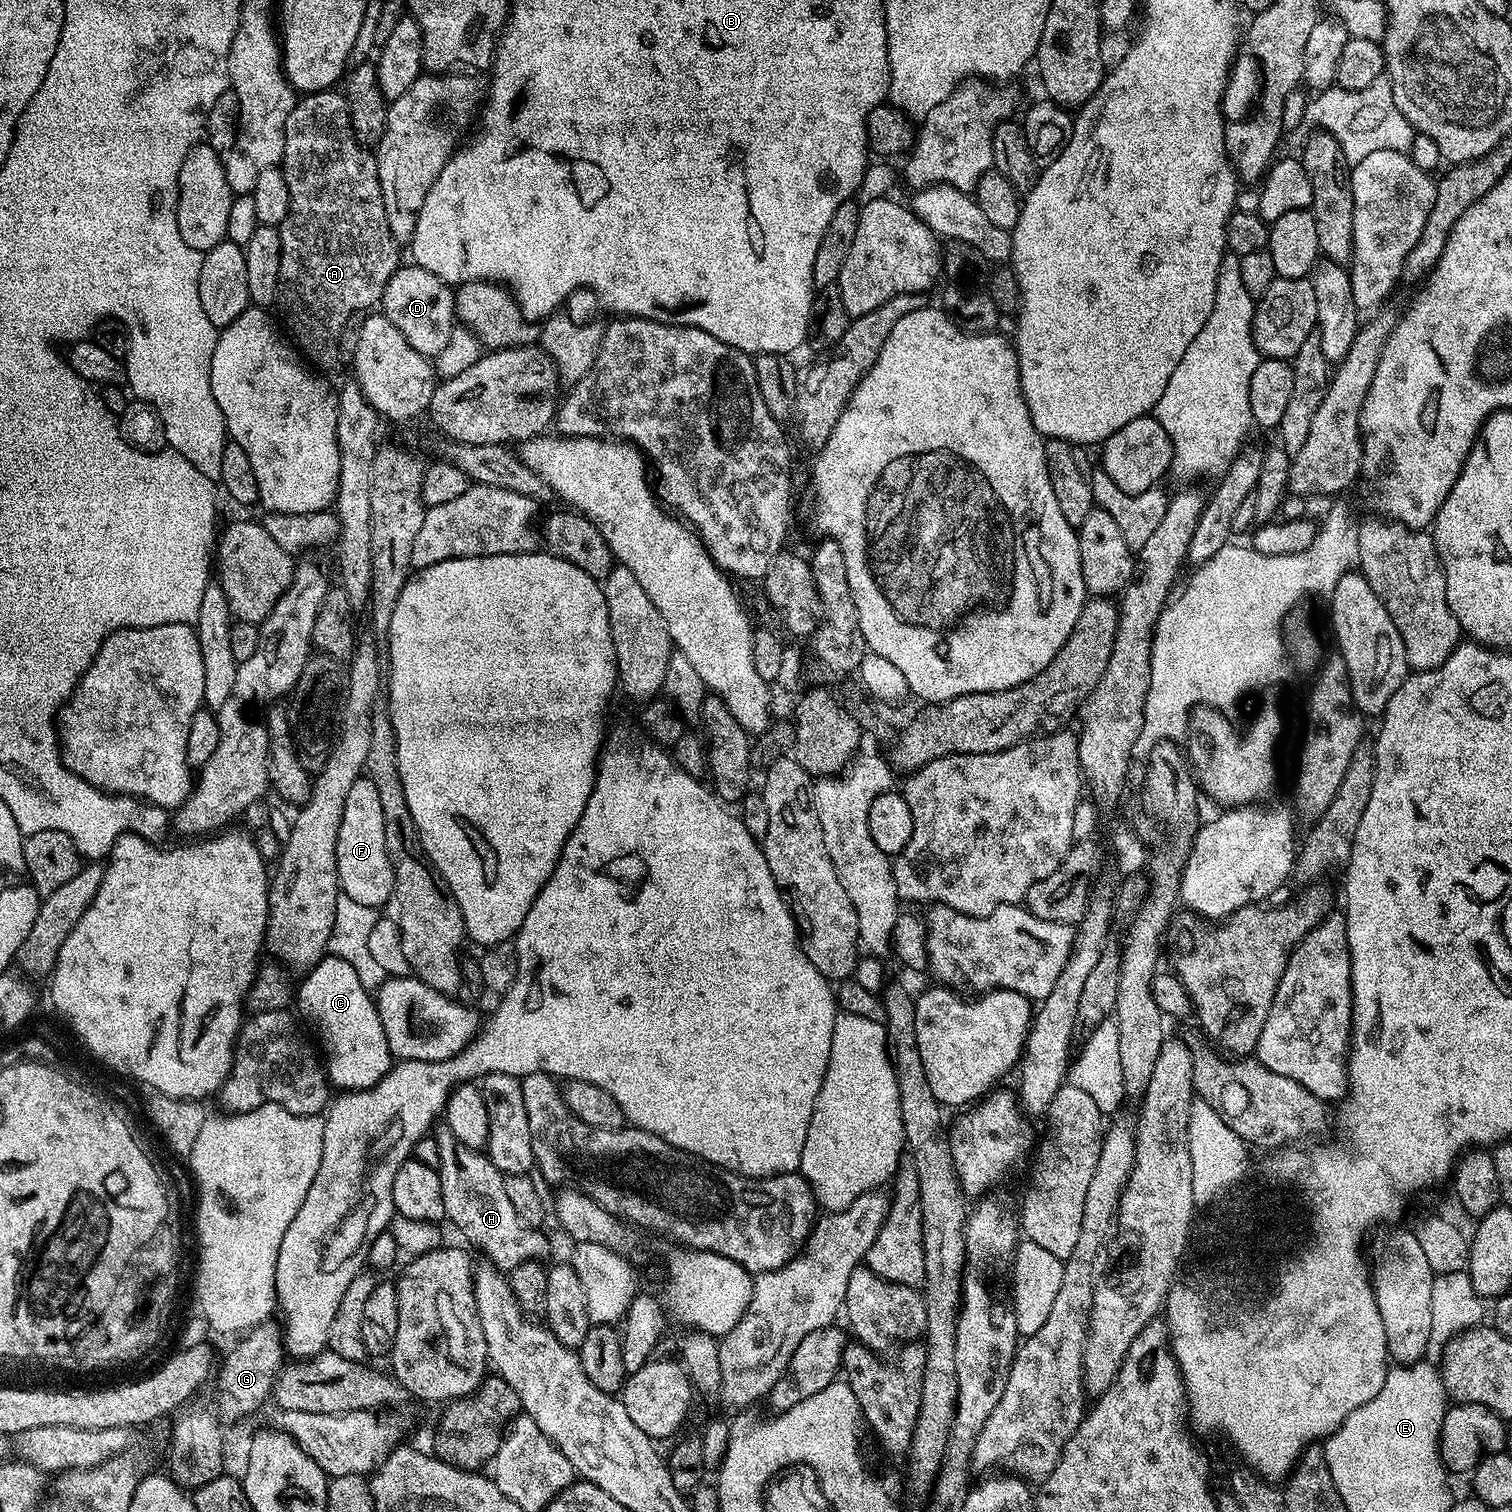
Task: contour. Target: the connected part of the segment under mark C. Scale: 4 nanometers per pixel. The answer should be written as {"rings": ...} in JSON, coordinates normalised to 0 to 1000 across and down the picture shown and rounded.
{"rings":[[[216,631],[202,644],[202,648],[197,652],[196,661],[199,668],[209,677],[216,696],[214,697],[215,708],[218,716],[226,722],[238,722],[249,718],[259,706],[261,699],[255,689],[252,672],[249,669],[247,658],[240,652],[234,639],[229,635]]]}

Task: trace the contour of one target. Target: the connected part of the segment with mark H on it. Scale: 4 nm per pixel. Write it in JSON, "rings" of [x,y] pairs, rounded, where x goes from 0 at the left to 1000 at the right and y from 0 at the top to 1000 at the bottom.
{"rings":[[[295,745],[288,747],[291,764],[291,781],[294,805],[310,820],[321,828],[322,833],[331,840],[344,836],[357,835],[362,828],[362,820],[356,812],[351,812],[340,800],[335,790],[333,776],[329,774],[318,760],[312,759],[303,754]]]}

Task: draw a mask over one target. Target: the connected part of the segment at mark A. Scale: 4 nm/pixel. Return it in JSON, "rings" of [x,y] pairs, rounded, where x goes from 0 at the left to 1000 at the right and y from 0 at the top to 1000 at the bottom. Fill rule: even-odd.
{"rings":[[[227,60],[205,61],[196,65],[192,78],[189,78],[187,113],[192,126],[192,139],[184,149],[187,160],[184,204],[190,214],[190,219],[195,229],[212,247],[217,247],[219,243],[226,243],[224,226],[232,210],[251,202],[255,188],[266,175],[265,162],[258,155],[258,147],[255,144],[248,103],[235,91],[233,75]]]}

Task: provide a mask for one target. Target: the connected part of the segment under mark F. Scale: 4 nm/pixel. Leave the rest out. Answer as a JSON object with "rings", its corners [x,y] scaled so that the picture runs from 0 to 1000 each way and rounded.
{"rings":[[[239,515],[231,520],[231,525],[229,528],[229,536],[226,536],[226,544],[224,546],[222,555],[222,577],[225,581],[226,591],[231,592],[234,596],[240,599],[249,602],[253,601],[253,598],[260,595],[262,589],[262,572],[257,564],[255,558],[255,541],[253,528],[250,525],[250,520],[243,515]]]}

